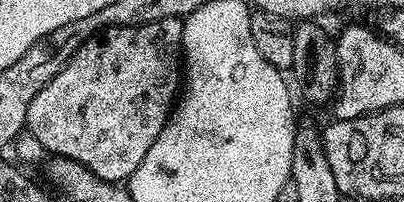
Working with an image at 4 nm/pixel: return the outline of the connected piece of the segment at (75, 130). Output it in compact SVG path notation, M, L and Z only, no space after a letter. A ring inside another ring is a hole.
M165 19L135 27L107 27L106 30L98 32L94 38L83 41L80 49L76 49L74 56L64 65L64 69L60 69L60 73L56 73L56 77L52 77L52 81L48 81L48 85L44 85L44 89L40 89L40 93L36 93L36 97L32 97L32 105L28 105L25 130L32 137L36 137L36 141L40 141L43 152L49 153L51 156L76 161L92 173L96 173L96 177L109 183L121 184L123 181L129 180L130 175L136 173L136 165L140 165L140 161L144 161L144 156L148 154L148 149L152 149L156 137L160 137L164 125L170 119L171 111L176 106L176 100L179 98L180 76L184 71L182 24L182 19Z

